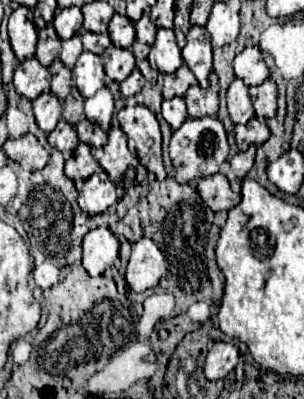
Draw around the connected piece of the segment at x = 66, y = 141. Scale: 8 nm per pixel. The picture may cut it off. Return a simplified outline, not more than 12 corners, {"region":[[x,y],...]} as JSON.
{"region":[[65,119],[49,133],[49,145],[69,155],[79,137]]}

